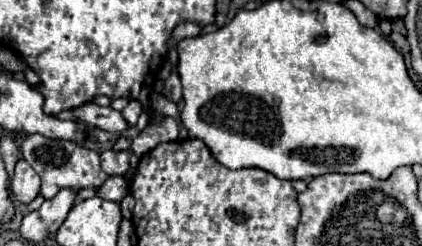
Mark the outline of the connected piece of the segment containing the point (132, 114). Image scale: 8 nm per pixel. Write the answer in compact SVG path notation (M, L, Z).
M132 99L132 101L126 105L126 109L122 111L124 119L128 121L128 125L136 125L140 113L142 113L142 105L140 105L140 101L136 101L136 99Z

